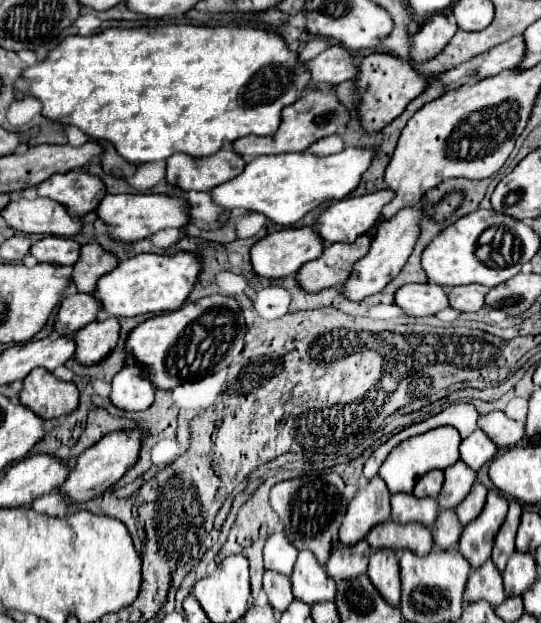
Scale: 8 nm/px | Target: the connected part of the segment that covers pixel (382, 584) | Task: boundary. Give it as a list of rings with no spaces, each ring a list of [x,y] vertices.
[[[374,551],[370,553],[368,577],[384,601],[392,607],[400,603],[400,565],[396,551]]]

